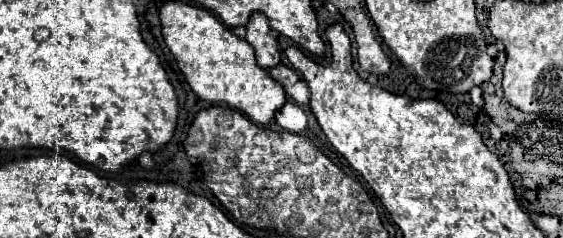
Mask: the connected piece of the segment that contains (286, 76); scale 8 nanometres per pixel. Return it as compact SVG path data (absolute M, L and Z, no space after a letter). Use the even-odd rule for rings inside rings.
M276 65L274 69L270 69L270 75L272 75L280 85L284 85L284 87L288 87L288 85L292 85L292 83L296 83L296 81L300 79L300 75L298 75L292 67L288 67L288 65Z

